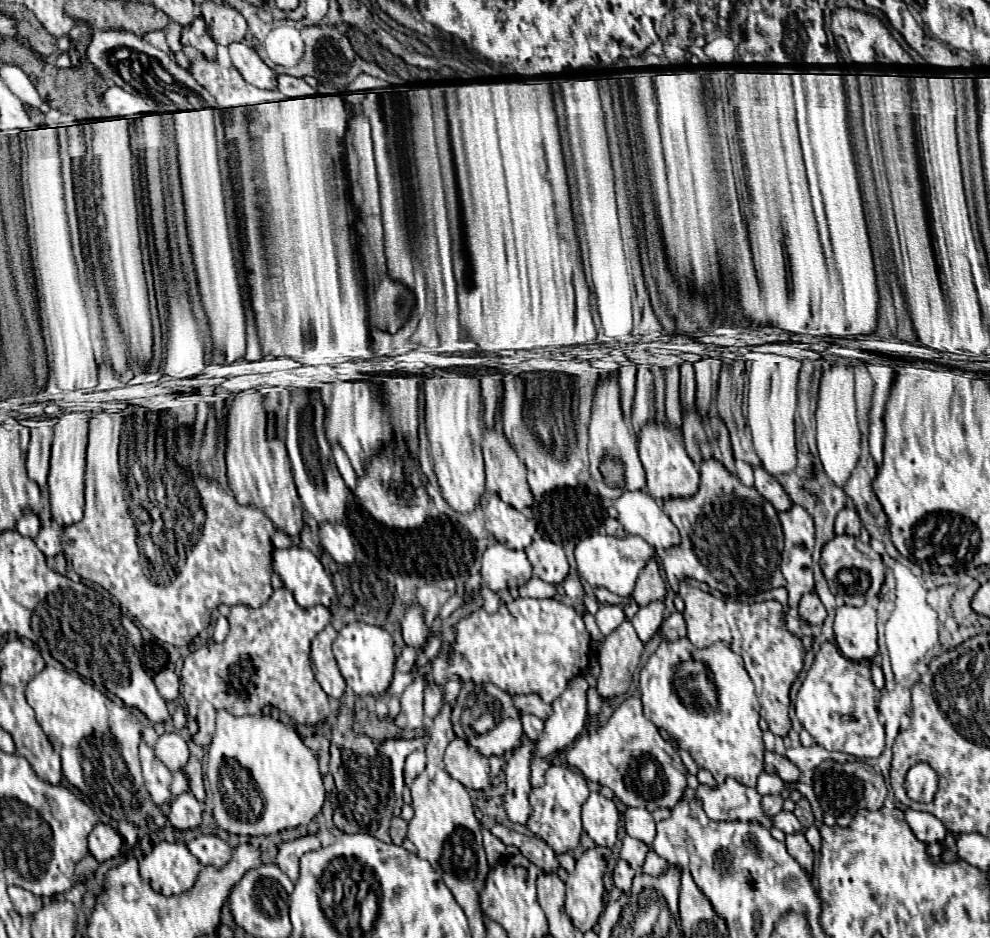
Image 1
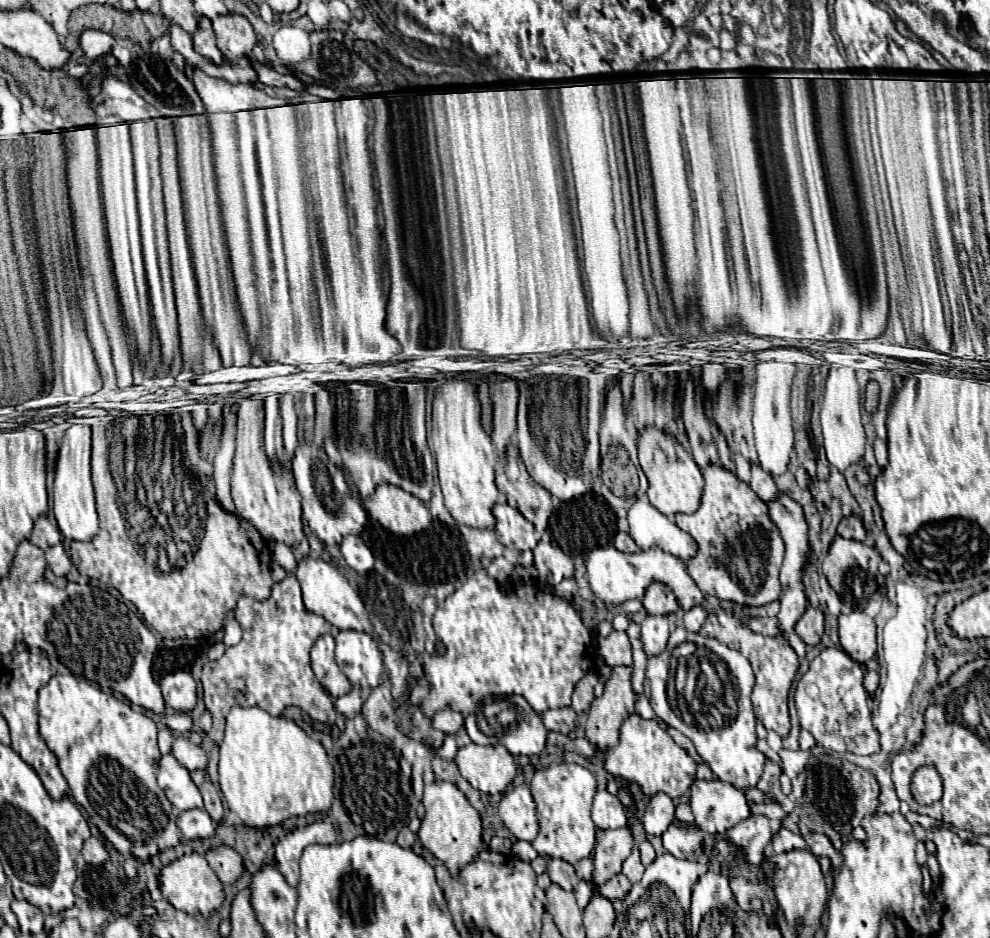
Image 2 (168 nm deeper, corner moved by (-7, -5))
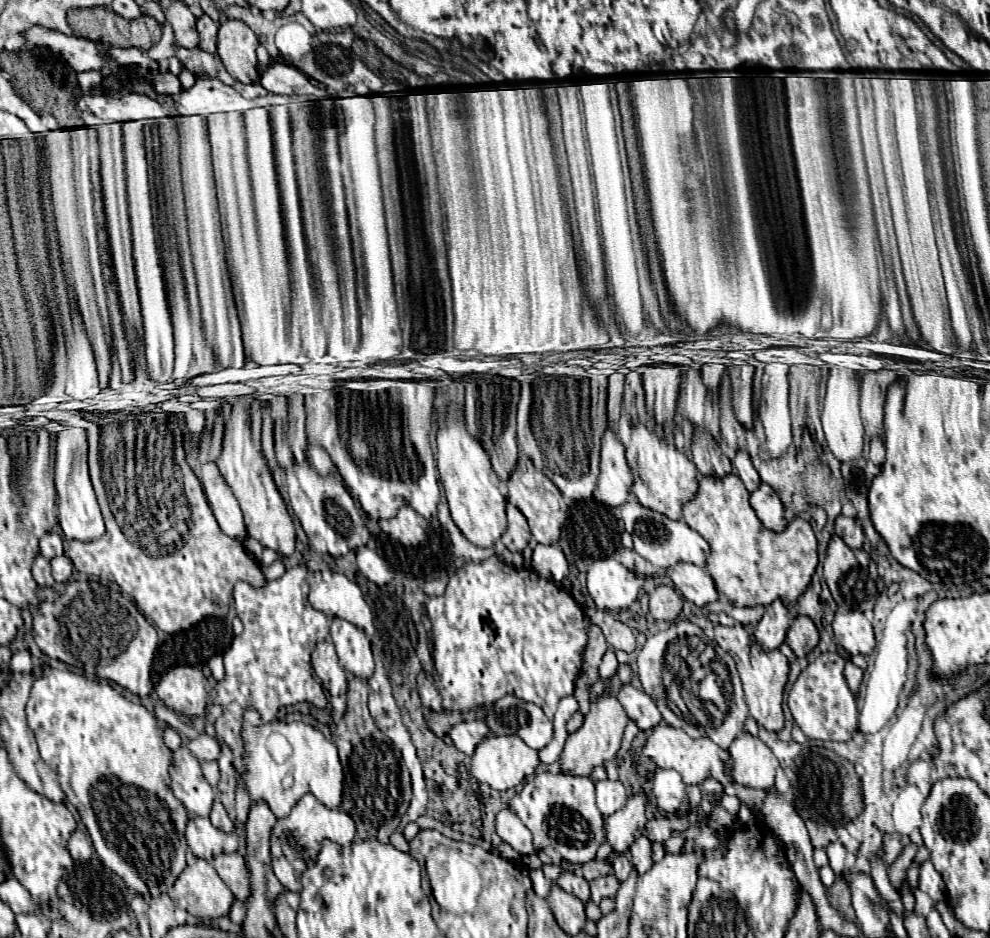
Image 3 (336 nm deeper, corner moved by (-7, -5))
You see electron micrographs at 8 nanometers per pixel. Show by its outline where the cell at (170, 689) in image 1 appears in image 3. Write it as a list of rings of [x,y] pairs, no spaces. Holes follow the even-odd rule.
[[[195,666],[171,668],[155,686],[155,694],[167,708],[177,714],[185,714],[189,718],[205,716],[205,676]]]

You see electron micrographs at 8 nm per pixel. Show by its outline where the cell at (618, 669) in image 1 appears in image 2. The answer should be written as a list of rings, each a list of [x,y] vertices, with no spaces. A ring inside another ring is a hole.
[[[615,666],[611,670],[611,678],[605,682],[603,696],[595,698],[591,704],[585,734],[599,750],[617,744],[621,722],[635,712],[631,674],[633,666]]]

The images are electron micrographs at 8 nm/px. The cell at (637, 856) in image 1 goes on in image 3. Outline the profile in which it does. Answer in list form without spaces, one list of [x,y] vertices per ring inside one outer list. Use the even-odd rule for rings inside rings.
[[[623,854],[615,856],[615,860],[613,860],[613,874],[615,874],[615,878],[617,878],[619,882],[623,882],[623,880],[629,878],[629,872],[631,872],[629,860],[627,860]]]

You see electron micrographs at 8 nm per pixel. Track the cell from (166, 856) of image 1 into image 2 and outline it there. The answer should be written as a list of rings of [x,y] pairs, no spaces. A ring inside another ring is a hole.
[[[189,852],[189,854],[183,854],[181,858],[169,862],[167,866],[161,868],[159,872],[159,882],[161,882],[161,892],[163,892],[163,898],[177,910],[181,912],[187,912],[189,916],[195,916],[195,914],[201,914],[203,918],[207,918],[211,912],[219,910],[219,906],[223,904],[225,900],[225,892],[223,892],[223,886],[219,882],[219,878],[215,876],[215,872],[209,868],[207,860],[197,854],[197,852]]]

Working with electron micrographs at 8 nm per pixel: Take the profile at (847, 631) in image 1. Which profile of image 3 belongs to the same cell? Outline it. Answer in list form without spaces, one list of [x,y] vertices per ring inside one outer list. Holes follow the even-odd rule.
[[[837,612],[833,618],[833,634],[837,644],[849,654],[869,656],[875,648],[873,628],[863,612]]]

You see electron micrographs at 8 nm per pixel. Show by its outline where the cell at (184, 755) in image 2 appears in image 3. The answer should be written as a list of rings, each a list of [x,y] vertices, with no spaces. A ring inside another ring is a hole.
[[[201,734],[197,740],[191,740],[187,746],[189,746],[189,750],[193,750],[193,754],[197,754],[199,762],[217,760],[221,754],[221,746],[219,746],[217,738],[207,736],[207,734]]]

